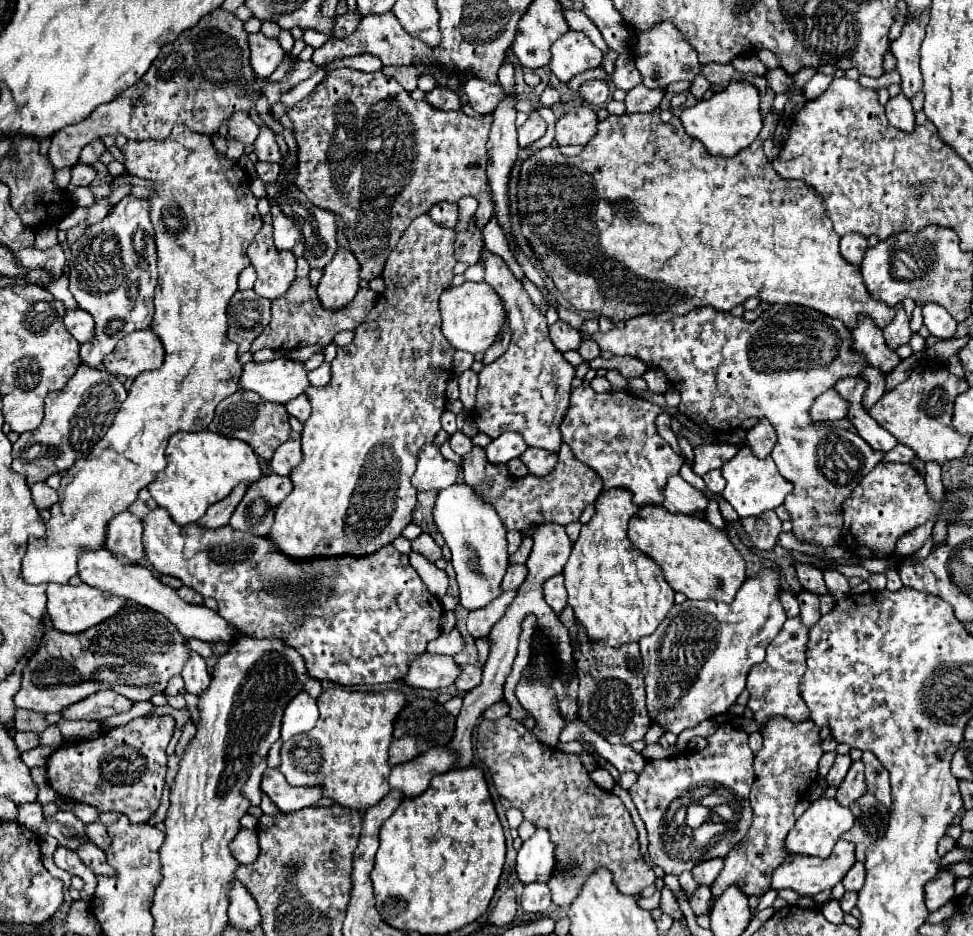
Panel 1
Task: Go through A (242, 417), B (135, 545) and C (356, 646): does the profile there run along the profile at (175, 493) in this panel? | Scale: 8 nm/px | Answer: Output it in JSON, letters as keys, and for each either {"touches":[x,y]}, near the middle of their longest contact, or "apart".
{"A":{"touches":[235,438]},"B":"apart","C":{"touches":[172,517]}}

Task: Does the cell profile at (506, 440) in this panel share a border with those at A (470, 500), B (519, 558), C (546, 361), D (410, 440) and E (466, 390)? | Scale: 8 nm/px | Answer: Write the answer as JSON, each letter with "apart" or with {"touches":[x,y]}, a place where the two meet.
{"A":"apart","B":"apart","C":{"touches":[514,432]},"D":"apart","E":"apart"}

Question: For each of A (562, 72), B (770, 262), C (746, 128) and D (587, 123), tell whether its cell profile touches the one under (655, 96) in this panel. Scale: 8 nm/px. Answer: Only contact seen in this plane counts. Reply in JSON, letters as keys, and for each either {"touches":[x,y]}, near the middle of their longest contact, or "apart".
{"A":"apart","B":{"touches":[639,112]},"C":"apart","D":"apart"}

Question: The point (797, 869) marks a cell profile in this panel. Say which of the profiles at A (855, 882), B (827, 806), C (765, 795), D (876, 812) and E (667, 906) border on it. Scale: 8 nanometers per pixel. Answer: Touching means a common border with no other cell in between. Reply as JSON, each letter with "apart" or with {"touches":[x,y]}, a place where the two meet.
{"A":{"touches":[846,871]},"B":{"touches":[814,855]},"C":{"touches":[774,870]},"D":{"touches":[854,847]},"E":"apart"}

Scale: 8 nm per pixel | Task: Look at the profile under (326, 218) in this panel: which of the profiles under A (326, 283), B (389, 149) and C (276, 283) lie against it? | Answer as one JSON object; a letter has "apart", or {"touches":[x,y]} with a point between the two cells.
{"A":{"touches":[330,259]},"B":{"touches":[310,200]},"C":{"touches":[276,246]}}

